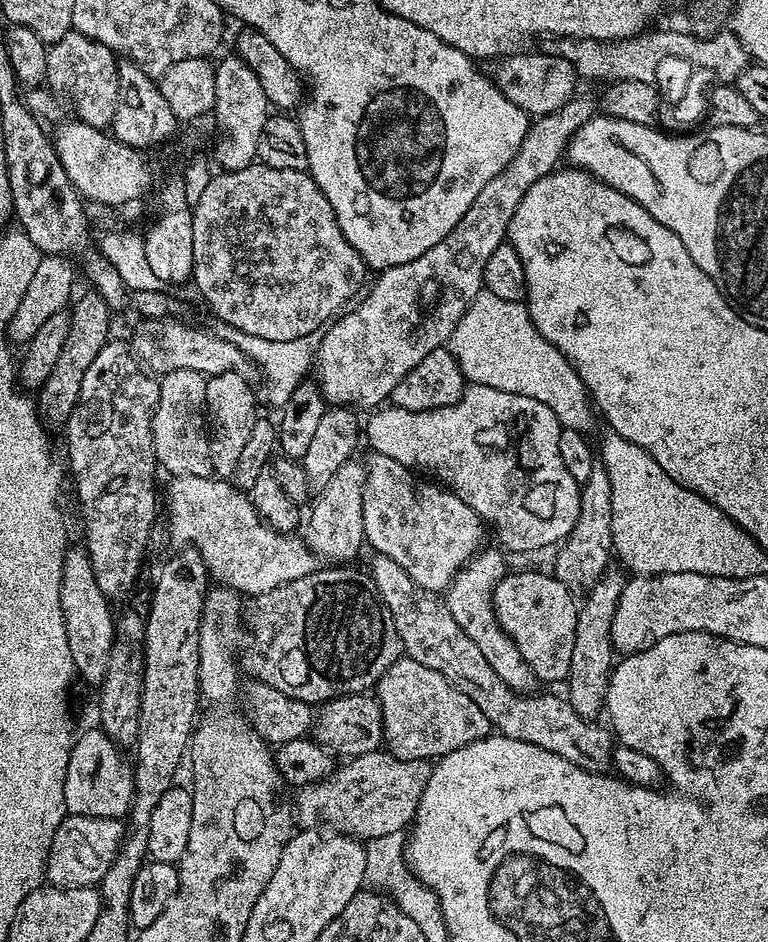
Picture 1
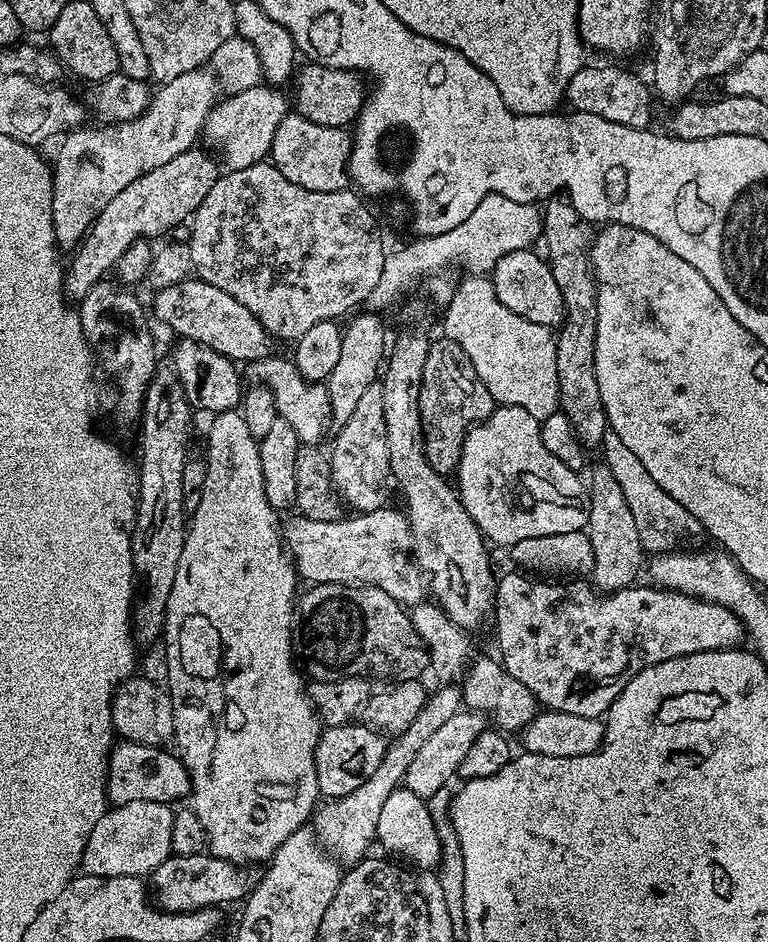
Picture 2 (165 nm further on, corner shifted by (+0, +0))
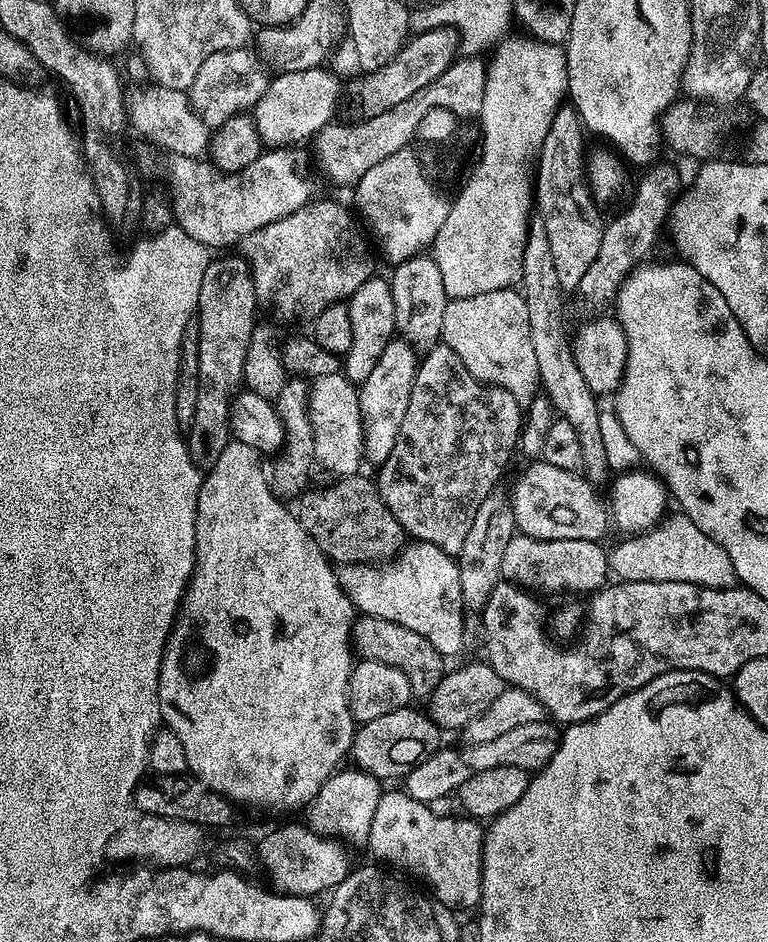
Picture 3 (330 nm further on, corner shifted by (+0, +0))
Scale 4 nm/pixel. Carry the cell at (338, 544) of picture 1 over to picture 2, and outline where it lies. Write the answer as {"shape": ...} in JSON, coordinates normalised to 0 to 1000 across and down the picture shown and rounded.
{"shape":[[[493,406],[483,408],[474,417],[461,439],[449,450],[441,451],[438,468],[430,479],[432,513],[443,530],[454,540],[465,545],[486,544],[501,538],[508,515],[508,481],[503,475],[503,443],[497,435],[497,410]]]}

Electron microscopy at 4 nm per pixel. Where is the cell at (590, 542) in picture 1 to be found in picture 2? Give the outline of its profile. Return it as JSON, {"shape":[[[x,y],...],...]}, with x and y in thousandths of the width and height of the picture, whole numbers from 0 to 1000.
{"shape":[[[720,210],[707,218],[706,259],[714,262],[711,277],[719,285],[721,296],[732,310],[736,321],[733,343],[729,344],[724,358],[724,383],[727,384],[727,433],[742,444],[742,452],[747,452],[747,461],[762,477],[771,478],[793,462],[789,435],[784,431],[784,418],[779,418],[779,397],[776,396],[776,295],[768,283],[771,279],[772,239],[750,226],[747,219],[738,210]]]}

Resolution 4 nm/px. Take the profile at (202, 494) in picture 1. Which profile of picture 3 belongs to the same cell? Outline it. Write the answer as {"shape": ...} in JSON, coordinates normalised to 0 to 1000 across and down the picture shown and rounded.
{"shape":[[[538,572],[534,576],[527,576],[509,597],[449,598],[453,600],[440,607],[443,620],[470,651],[503,656],[539,669],[542,673],[549,673],[574,696],[587,699],[604,688],[607,646],[599,600],[560,575]]]}

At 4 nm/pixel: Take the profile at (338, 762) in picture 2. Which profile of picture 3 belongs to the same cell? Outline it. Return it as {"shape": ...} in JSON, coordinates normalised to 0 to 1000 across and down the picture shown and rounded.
{"shape":[[[540,751],[520,752],[513,758],[497,758],[482,766],[469,769],[458,782],[456,803],[464,807],[462,814],[474,816],[491,826],[500,824],[525,825],[531,816],[551,809],[552,804],[574,793],[574,774],[563,768],[561,760],[551,755],[540,756]]]}

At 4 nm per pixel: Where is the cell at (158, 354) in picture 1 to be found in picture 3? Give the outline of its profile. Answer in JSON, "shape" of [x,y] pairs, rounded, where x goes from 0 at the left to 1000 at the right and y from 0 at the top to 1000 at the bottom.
{"shape":[[[443,395],[413,399],[405,408],[400,413],[398,424],[409,456],[410,492],[443,505],[467,502],[469,493],[474,488],[474,448],[469,444],[469,418],[465,409]]]}

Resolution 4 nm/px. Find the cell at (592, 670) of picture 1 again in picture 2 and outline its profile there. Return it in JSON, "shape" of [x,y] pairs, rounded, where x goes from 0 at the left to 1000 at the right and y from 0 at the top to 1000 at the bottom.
{"shape":[[[790,492],[781,493],[767,505],[763,505],[766,520],[766,559],[768,580],[773,583],[773,601],[768,608],[770,619],[781,631],[803,628],[811,624],[822,624],[829,619],[828,610],[836,607],[841,599],[841,587],[836,571],[831,571],[831,554],[826,554],[826,546],[820,546],[820,536],[815,533],[815,524],[810,524],[810,516],[805,516],[796,496]]]}

